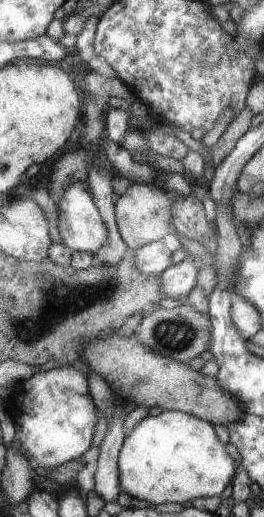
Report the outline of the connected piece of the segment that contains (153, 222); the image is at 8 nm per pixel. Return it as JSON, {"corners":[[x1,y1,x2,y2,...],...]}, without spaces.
{"corners":[[154,182,134,183,128,186,126,192,116,200,115,213,118,228,132,252,154,241,162,241,162,238,177,230,174,212,177,194,171,190,158,188]]}

